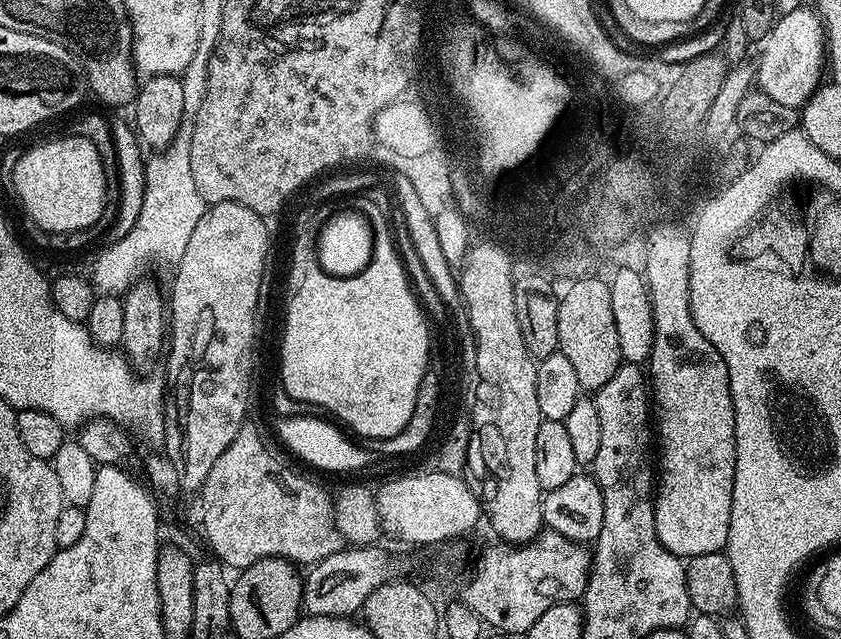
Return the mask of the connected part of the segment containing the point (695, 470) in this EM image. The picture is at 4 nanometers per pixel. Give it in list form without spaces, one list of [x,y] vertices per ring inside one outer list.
[[[663,222],[655,225],[647,233],[648,249],[644,252],[644,268],[642,275],[644,283],[648,286],[648,297],[654,314],[654,346],[646,365],[647,375],[650,377],[650,396],[654,401],[654,428],[658,433],[658,444],[660,440],[660,460],[658,456],[658,476],[660,472],[660,485],[654,488],[654,526],[658,534],[658,542],[666,546],[678,557],[691,558],[698,554],[714,554],[724,552],[728,547],[728,531],[730,530],[730,510],[732,509],[732,495],[734,494],[734,470],[736,469],[736,435],[734,434],[734,402],[730,394],[730,378],[726,370],[726,362],[718,350],[706,339],[702,338],[702,330],[694,326],[692,311],[690,310],[690,246],[692,238],[687,227],[680,224]]]

